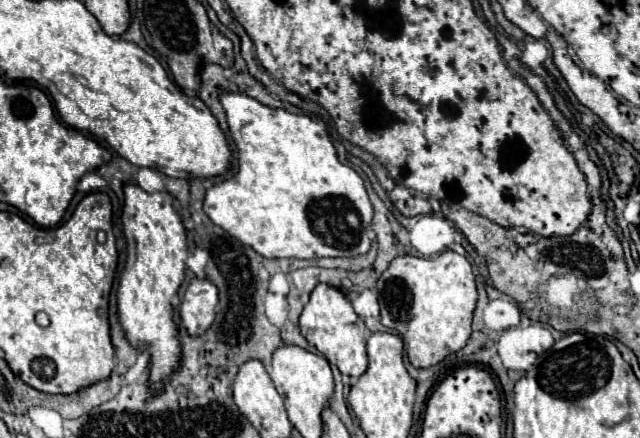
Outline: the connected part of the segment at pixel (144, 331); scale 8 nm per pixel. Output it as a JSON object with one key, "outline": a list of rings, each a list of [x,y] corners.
{"outline":[[[126,184],[124,194],[126,200],[122,210],[122,224],[128,256],[116,292],[118,320],[130,346],[150,356],[150,400],[164,388],[166,380],[180,368],[182,362],[182,346],[170,302],[184,280],[188,258],[186,230],[178,212],[174,210],[174,198],[168,192],[150,194],[136,184]]]}

